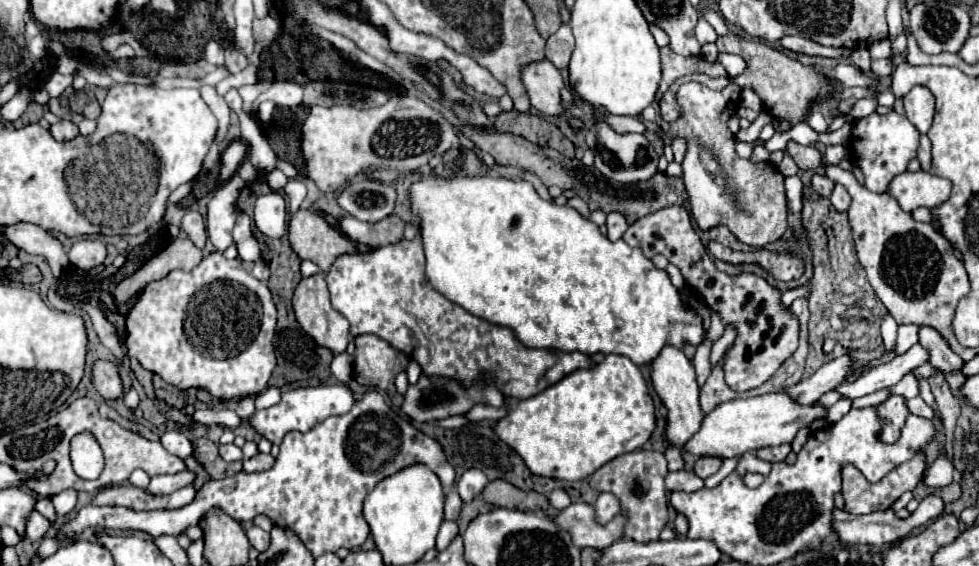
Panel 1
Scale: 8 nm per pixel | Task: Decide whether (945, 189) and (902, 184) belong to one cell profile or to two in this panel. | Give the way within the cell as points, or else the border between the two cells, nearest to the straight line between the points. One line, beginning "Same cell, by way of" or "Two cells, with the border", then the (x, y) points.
Same cell, by way of (910, 182)

